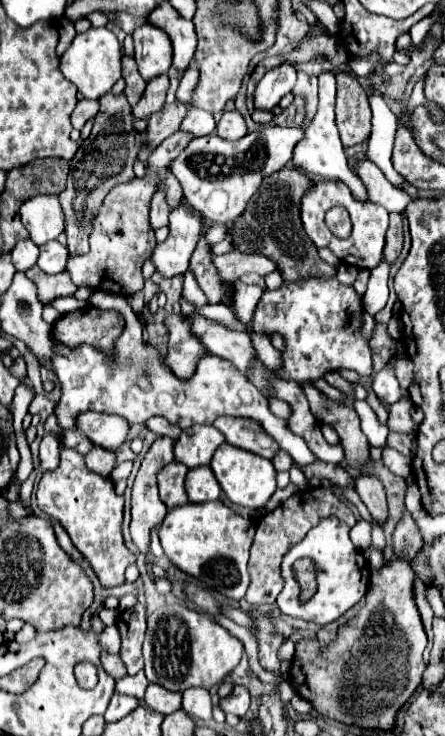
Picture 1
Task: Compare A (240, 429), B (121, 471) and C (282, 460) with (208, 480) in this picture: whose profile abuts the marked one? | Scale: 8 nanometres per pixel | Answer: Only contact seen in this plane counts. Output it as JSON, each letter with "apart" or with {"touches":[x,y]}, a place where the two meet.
{"A":"apart","B":"apart","C":"apart"}

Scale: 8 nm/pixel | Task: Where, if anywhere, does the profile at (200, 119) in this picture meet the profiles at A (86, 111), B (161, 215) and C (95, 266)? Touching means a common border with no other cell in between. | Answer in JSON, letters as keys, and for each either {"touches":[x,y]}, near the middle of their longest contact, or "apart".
{"A":"apart","B":"apart","C":{"touches":[187,131]}}

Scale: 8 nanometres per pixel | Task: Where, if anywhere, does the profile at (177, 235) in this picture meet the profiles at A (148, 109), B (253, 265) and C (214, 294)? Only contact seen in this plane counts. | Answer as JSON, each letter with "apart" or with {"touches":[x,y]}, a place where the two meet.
{"A":"apart","B":"apart","C":{"touches":[196,243]}}

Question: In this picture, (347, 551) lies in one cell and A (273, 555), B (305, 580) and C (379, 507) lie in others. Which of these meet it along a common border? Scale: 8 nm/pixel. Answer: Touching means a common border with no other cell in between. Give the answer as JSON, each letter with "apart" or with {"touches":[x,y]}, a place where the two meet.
{"A":{"touches":[301,540]},"B":{"touches":[298,581]},"C":"apart"}

